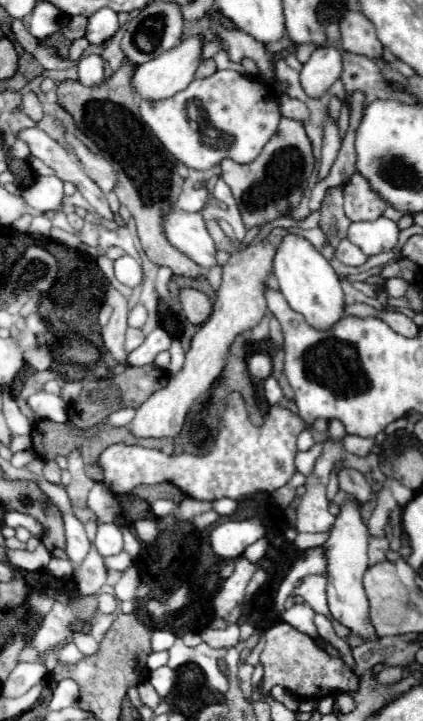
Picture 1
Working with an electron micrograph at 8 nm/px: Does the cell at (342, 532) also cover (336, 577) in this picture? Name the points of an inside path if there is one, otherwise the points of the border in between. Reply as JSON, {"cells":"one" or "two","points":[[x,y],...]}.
{"cells":"one","points":[[343,555]]}

